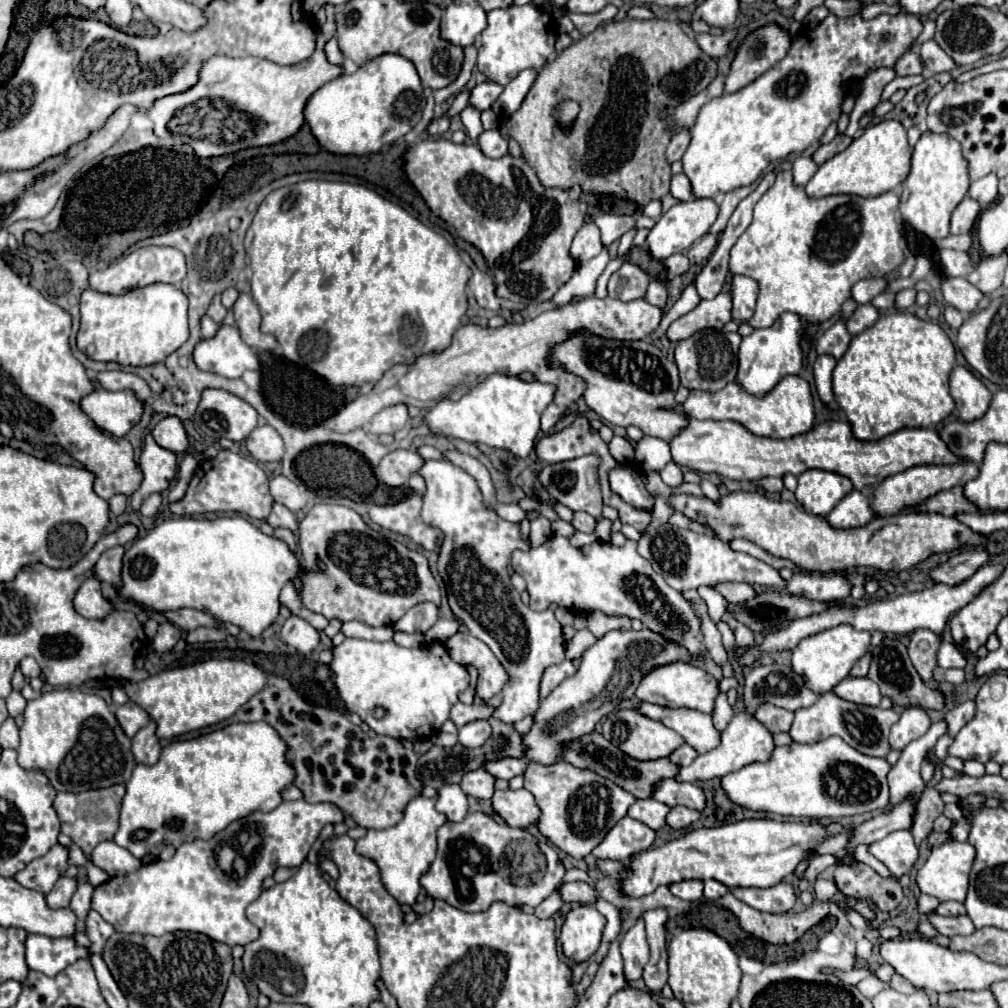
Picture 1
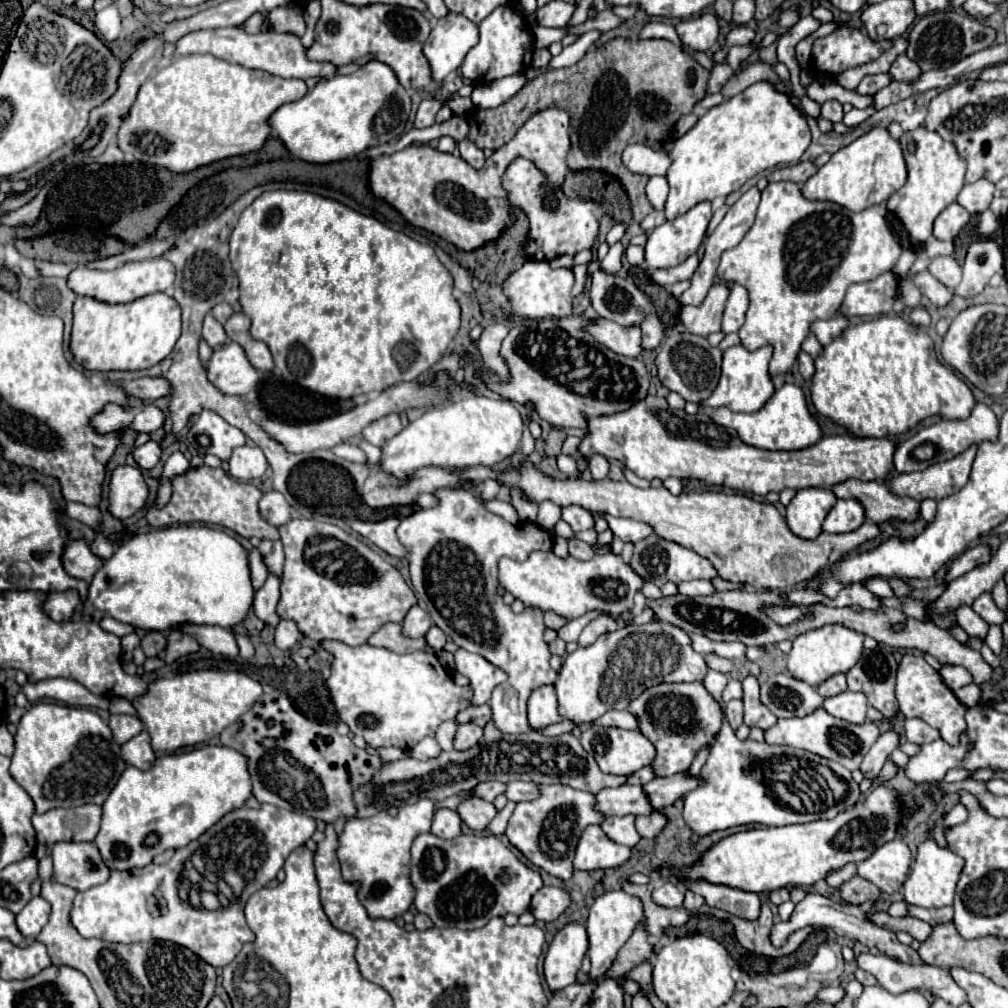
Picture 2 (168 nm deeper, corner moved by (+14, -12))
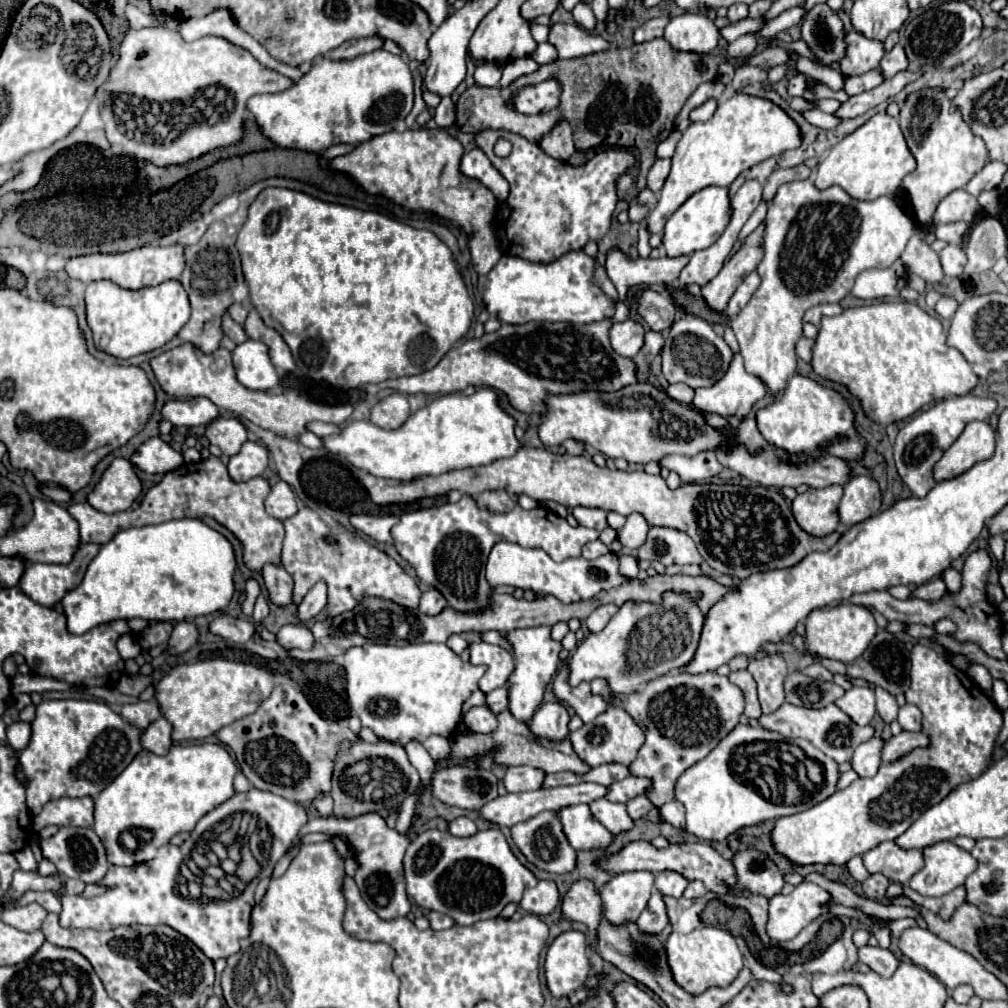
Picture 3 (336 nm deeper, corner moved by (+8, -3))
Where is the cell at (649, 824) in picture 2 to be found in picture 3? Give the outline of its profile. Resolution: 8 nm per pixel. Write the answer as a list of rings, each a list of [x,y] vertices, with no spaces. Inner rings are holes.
[[[640,795],[640,797],[632,799],[632,801],[628,801],[626,807],[628,807],[628,815],[632,819],[642,819],[652,809],[652,803],[648,803],[646,795]]]

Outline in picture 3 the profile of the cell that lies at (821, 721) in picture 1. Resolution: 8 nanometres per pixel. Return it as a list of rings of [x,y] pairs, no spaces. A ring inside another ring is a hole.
[[[784,703],[778,711],[774,711],[770,715],[762,715],[760,725],[768,731],[778,731],[784,737],[808,739],[814,747],[818,747],[820,751],[824,751],[828,757],[836,759],[838,763],[850,761],[852,751],[860,743],[866,743],[868,739],[874,737],[874,727],[872,725],[860,727],[860,725],[852,723],[852,719],[844,711],[840,711],[834,703],[830,703],[828,707],[822,707],[822,709],[806,709],[806,707],[796,707],[796,705]]]

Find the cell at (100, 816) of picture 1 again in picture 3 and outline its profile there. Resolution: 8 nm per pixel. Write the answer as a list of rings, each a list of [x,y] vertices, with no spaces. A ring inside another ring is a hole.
[[[90,797],[82,799],[56,799],[44,805],[42,813],[36,817],[34,831],[40,833],[48,825],[68,827],[68,825],[92,825],[94,823],[94,801]]]

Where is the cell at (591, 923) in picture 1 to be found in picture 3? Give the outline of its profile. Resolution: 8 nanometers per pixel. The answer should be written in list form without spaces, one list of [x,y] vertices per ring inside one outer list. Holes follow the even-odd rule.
[[[582,931],[560,933],[546,953],[546,983],[554,997],[566,997],[588,977],[590,963]]]

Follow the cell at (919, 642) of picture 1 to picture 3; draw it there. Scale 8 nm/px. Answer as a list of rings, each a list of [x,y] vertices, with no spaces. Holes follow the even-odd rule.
[[[914,645],[912,655],[912,669],[910,669],[910,689],[906,691],[906,701],[916,705],[924,719],[922,731],[932,737],[932,745],[928,749],[914,749],[910,755],[880,765],[876,777],[872,779],[858,779],[850,787],[836,791],[826,801],[810,807],[808,811],[796,813],[792,817],[780,817],[772,829],[772,845],[776,853],[786,857],[794,865],[844,865],[854,855],[864,855],[872,847],[880,845],[882,841],[898,839],[928,807],[940,803],[954,787],[966,783],[968,779],[976,779],[988,767],[994,741],[1002,729],[1002,715],[1000,709],[986,697],[980,687],[958,667],[948,663],[940,653],[926,645]]]

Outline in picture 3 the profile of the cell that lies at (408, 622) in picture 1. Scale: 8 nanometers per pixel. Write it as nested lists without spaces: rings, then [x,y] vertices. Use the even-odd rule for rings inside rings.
[[[430,589],[426,593],[422,593],[420,597],[420,611],[426,615],[438,615],[442,609],[446,607],[446,599],[440,595],[440,591]]]

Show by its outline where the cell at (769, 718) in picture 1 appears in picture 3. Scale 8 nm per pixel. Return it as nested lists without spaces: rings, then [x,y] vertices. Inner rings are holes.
[[[758,655],[750,661],[748,671],[758,683],[758,701],[762,705],[762,713],[774,713],[784,703],[782,685],[788,675],[782,655]]]

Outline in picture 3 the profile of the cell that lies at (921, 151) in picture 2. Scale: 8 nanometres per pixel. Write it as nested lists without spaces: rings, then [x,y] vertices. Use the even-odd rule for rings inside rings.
[[[920,89],[908,95],[900,111],[900,127],[908,149],[918,161],[918,167],[904,177],[902,187],[912,201],[919,225],[930,225],[938,203],[952,191],[962,189],[972,179],[972,175],[976,175],[976,171],[988,163],[986,147],[984,141],[976,137],[962,121],[960,111],[950,111],[950,99],[942,89]]]

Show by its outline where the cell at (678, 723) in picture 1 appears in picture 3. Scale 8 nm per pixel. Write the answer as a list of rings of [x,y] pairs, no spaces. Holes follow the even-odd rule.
[[[558,671],[556,679],[554,679],[554,693],[560,701],[570,703],[574,707],[576,715],[584,723],[590,723],[596,715],[604,713],[612,705],[612,701],[604,699],[602,695],[592,695],[590,683],[580,683],[578,687],[570,687],[566,671]]]

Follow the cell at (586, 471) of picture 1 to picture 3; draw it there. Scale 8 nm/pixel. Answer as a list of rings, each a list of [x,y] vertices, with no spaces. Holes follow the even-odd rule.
[[[574,507],[572,515],[578,519],[582,527],[590,527],[596,531],[602,531],[608,527],[606,523],[606,511],[604,509],[590,509],[590,507]]]

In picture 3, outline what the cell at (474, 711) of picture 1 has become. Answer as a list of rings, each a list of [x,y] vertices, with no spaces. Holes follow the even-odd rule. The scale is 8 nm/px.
[[[500,687],[500,689],[494,689],[492,693],[486,695],[486,705],[492,713],[500,713],[508,707],[508,689],[506,687]]]

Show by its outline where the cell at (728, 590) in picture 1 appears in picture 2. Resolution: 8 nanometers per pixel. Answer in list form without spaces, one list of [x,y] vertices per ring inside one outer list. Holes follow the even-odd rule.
[[[686,580],[686,582],[678,584],[678,592],[686,594],[686,596],[710,596],[710,592],[714,592],[714,588],[708,580]]]

